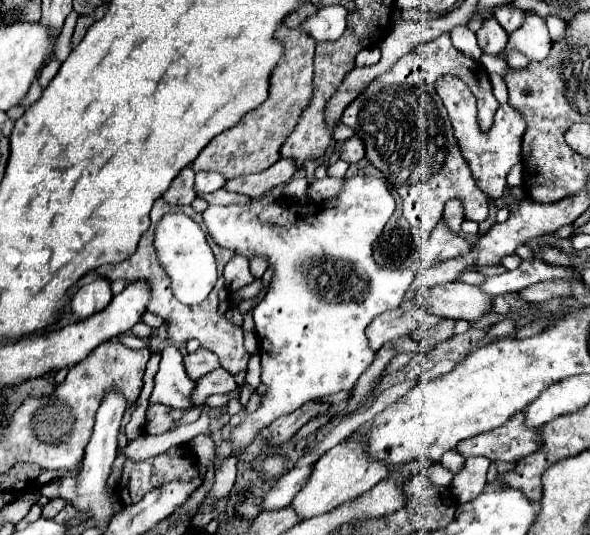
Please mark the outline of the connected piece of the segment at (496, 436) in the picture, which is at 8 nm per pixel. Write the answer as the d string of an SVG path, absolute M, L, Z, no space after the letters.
M525 412L511 418L505 426L477 434L477 438L467 438L457 444L457 452L463 456L485 456L493 462L505 460L515 462L523 456L533 454L541 448L539 428L525 424Z

